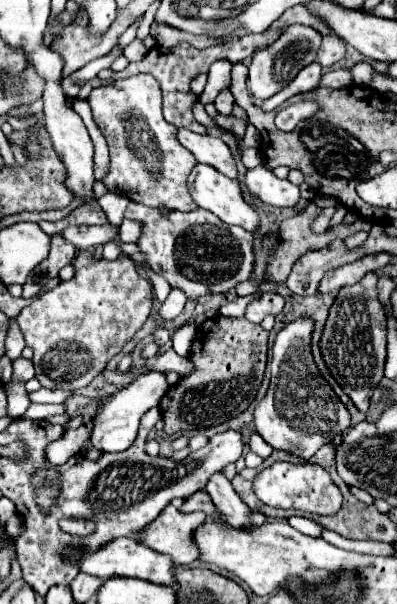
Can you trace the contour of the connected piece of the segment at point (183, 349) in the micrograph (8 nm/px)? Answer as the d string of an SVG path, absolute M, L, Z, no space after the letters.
M190 321L190 323L178 327L178 329L172 333L174 351L176 351L178 355L182 355L182 357L188 355L188 349L192 347L192 341L194 341L194 337L196 337L196 329L198 329L198 325L196 325L194 321Z

